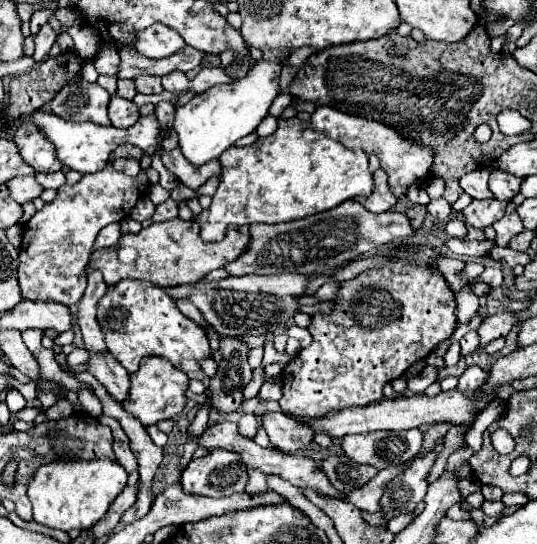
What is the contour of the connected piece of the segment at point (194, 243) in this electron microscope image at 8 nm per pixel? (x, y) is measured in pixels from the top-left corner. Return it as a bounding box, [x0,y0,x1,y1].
[86,219,248,287]

